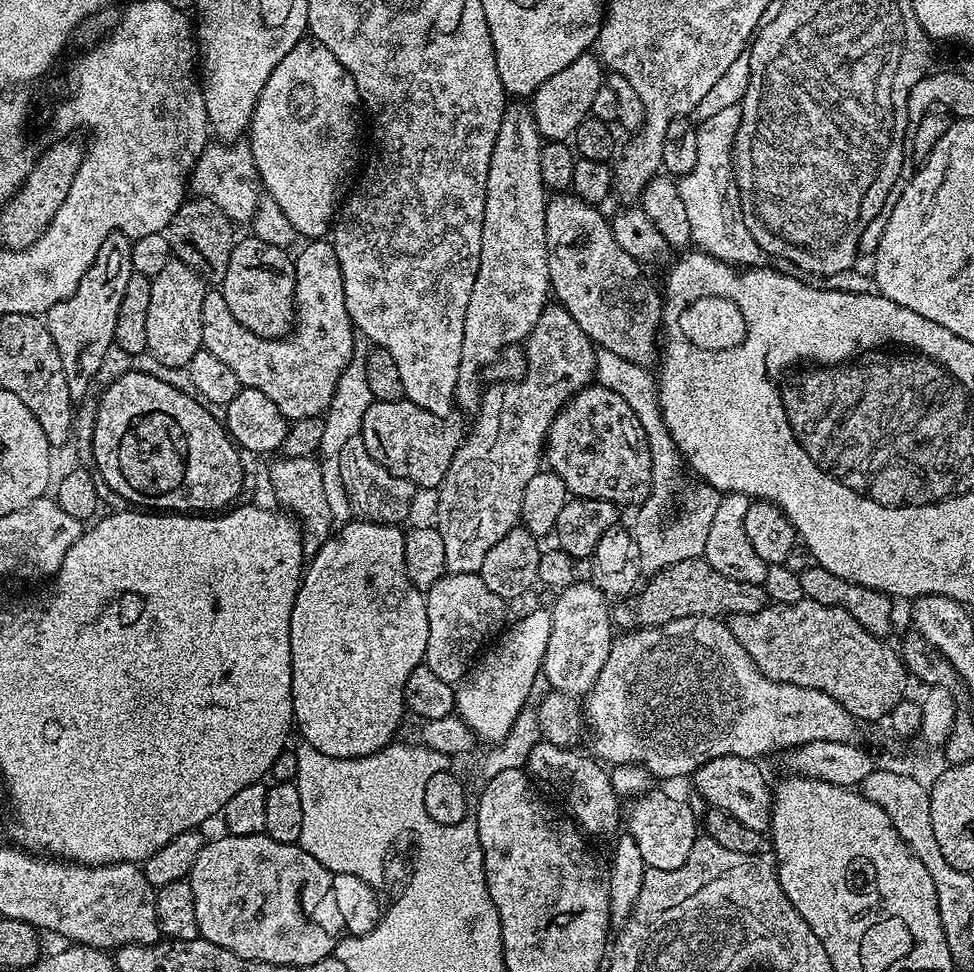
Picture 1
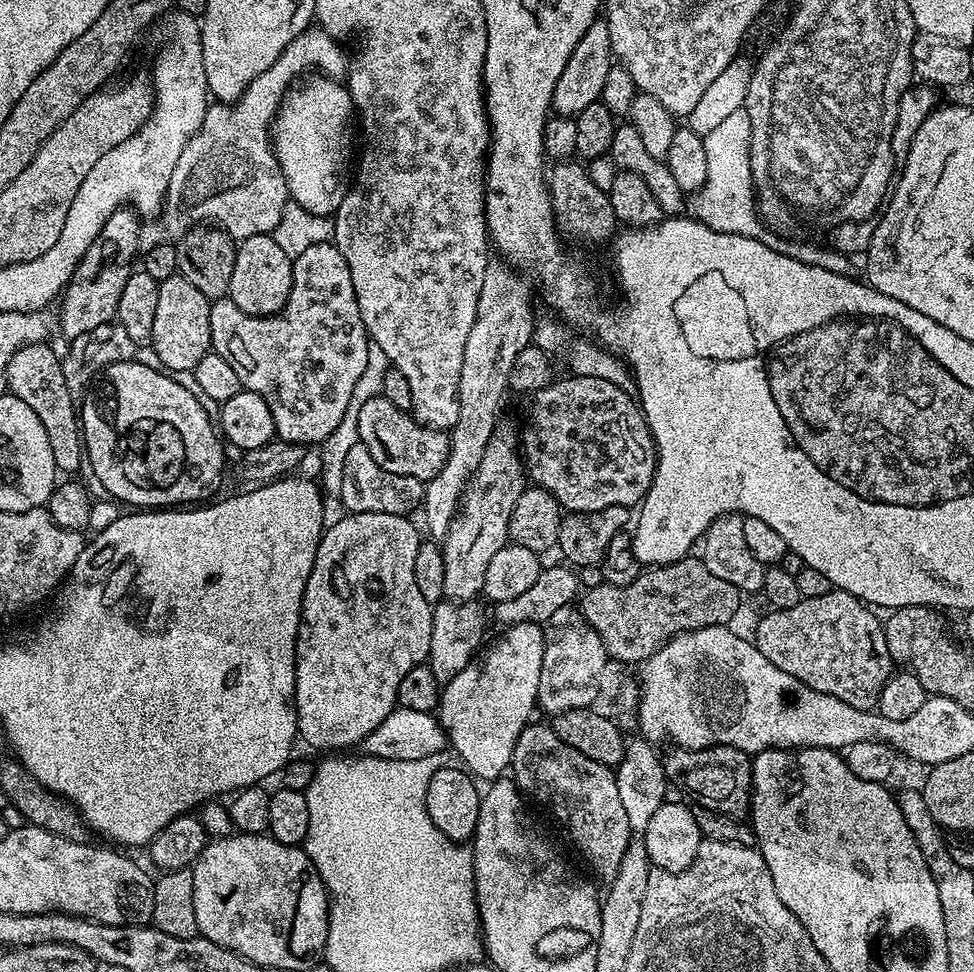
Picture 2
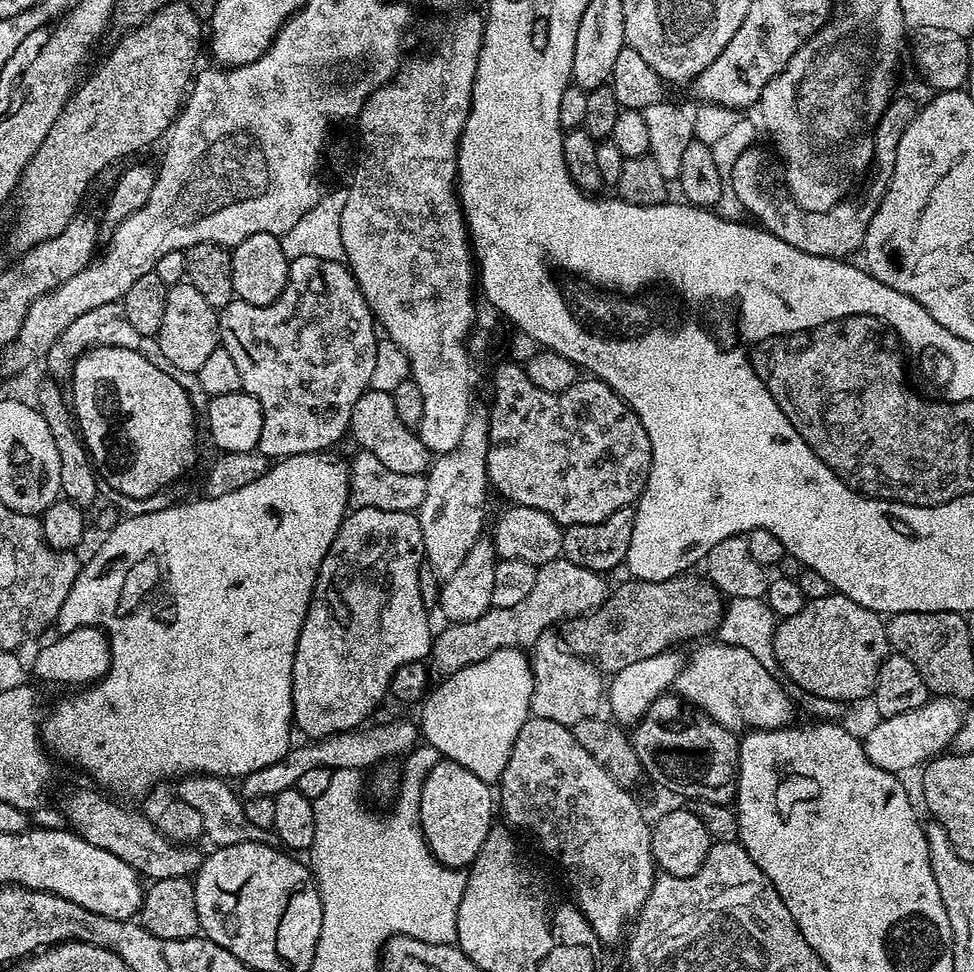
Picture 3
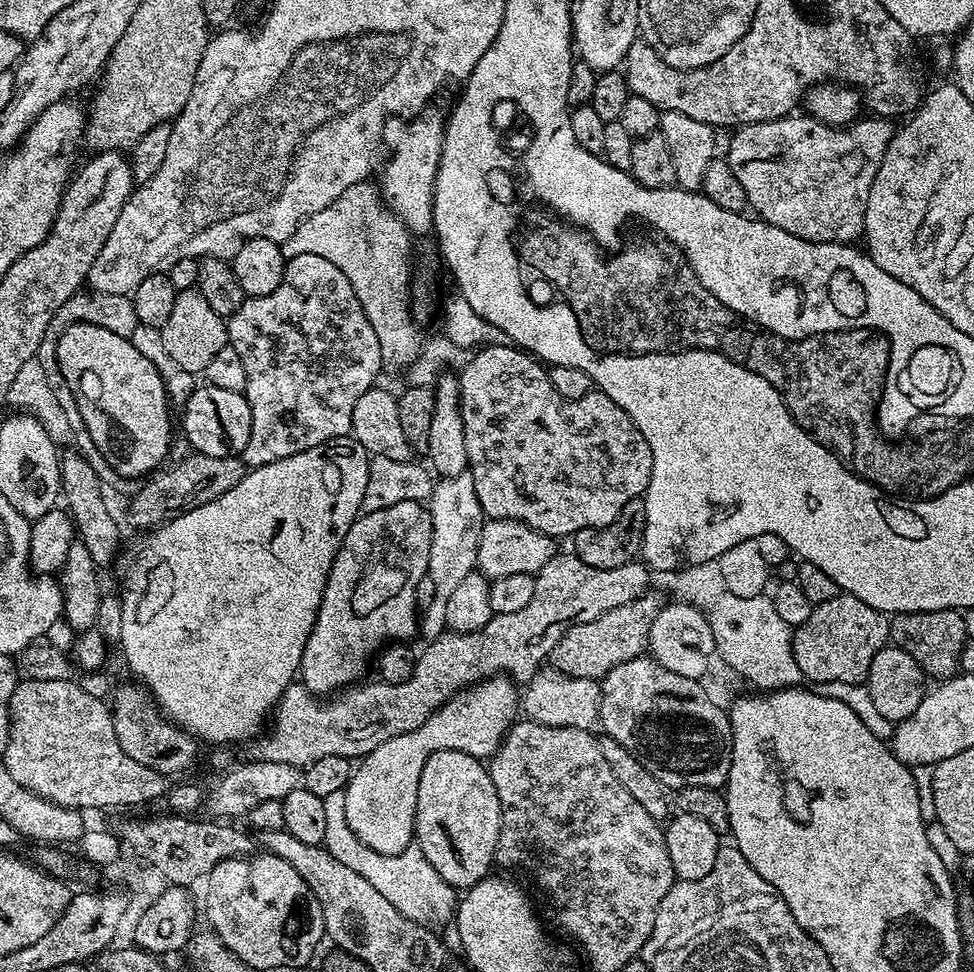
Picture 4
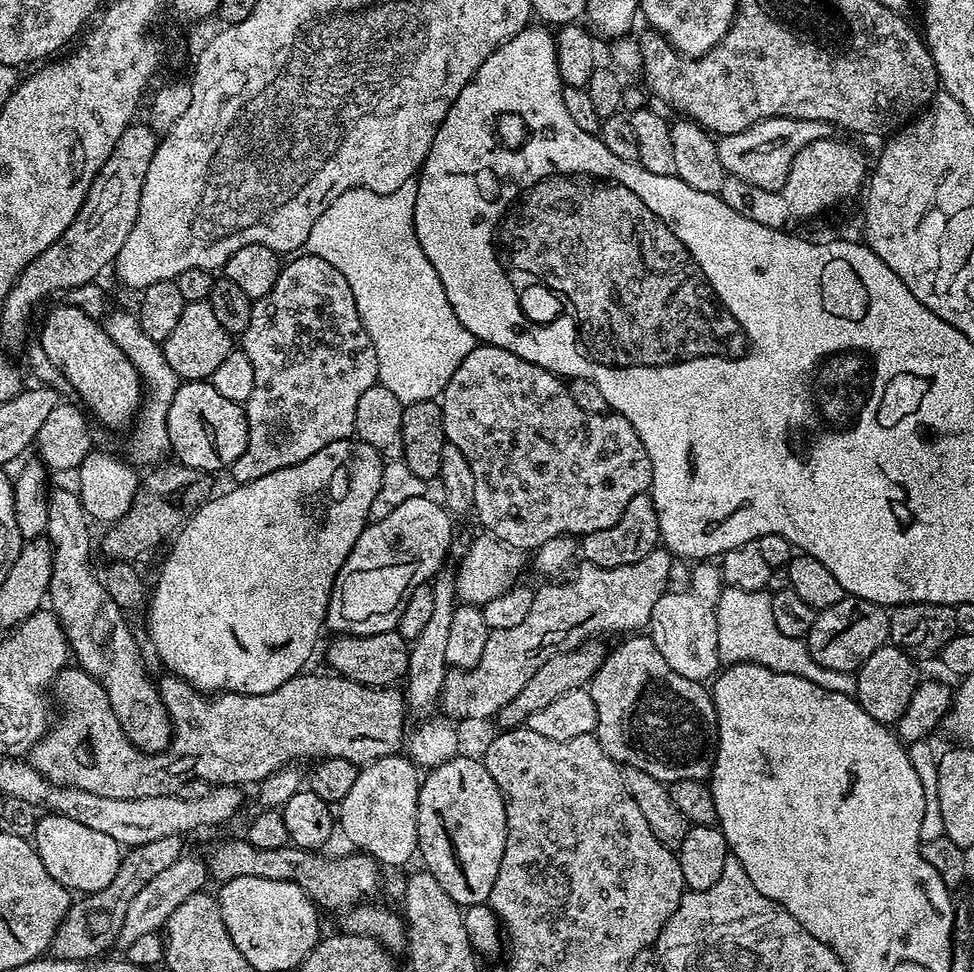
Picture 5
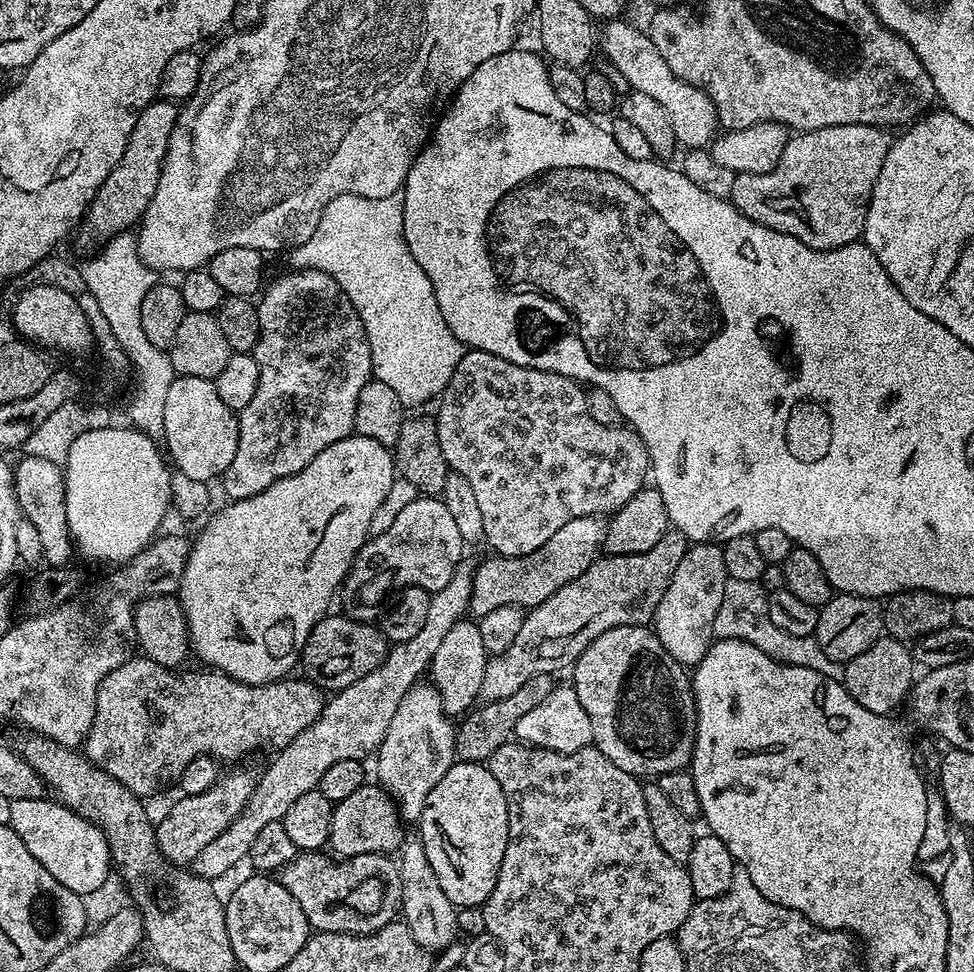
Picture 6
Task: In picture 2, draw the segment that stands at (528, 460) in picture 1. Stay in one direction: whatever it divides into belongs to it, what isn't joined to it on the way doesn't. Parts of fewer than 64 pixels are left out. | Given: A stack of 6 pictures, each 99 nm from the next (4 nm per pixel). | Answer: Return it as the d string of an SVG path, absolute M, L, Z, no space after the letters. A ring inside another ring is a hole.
M504 422L497 423L482 460L464 487L464 499L460 502L459 513L452 519L448 532L442 537L446 579L444 595L452 602L472 602L484 591L486 569L490 558L498 554L509 543L508 527L514 502L524 493L526 469L517 429Z

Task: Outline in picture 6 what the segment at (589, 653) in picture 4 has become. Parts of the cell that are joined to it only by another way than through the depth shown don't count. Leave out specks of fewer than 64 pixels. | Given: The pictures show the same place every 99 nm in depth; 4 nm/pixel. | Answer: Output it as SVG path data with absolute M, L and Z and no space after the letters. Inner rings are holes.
M538 674L530 678L530 682L525 682L510 698L501 700L490 700L473 707L471 711L463 717L464 721L459 721L456 729L456 754L464 762L486 762L498 750L498 746L509 743L513 739L519 720L525 714L530 714L534 706L543 702L551 694L554 681L549 674Z

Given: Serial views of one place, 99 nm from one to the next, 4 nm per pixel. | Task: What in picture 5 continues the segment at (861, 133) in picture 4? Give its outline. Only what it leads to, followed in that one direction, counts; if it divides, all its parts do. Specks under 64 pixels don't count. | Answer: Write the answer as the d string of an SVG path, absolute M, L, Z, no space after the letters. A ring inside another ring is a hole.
M775 116L769 120L760 120L738 134L719 137L716 140L716 149L727 175L742 178L742 182L753 184L762 190L776 190L788 181L788 167L794 162L798 150L810 146L810 142L829 139L833 132L833 125L824 120Z

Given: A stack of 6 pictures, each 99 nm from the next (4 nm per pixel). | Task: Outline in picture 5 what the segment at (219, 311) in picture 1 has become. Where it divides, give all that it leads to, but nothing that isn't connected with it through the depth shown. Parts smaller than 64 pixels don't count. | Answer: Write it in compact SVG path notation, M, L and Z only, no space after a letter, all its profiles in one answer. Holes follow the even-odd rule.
M307 254L297 255L295 258L281 267L278 274L278 282L262 298L252 301L250 310L250 326L242 333L242 351L246 358L250 358L250 366L254 366L254 390L250 390L248 403L243 405L244 413L248 419L248 441L246 450L241 454L230 469L230 475L236 484L254 482L266 474L274 474L274 470L282 470L286 466L294 466L298 462L306 462L310 454L318 454L322 446L330 446L330 442L349 439L356 431L356 411L358 410L358 398L370 390L372 384L377 383L378 358L374 354L374 342L370 342L370 334L366 334L366 326L362 326L362 318L358 318L358 306L354 302L354 290L350 290L350 282L330 262L326 262L317 256Z

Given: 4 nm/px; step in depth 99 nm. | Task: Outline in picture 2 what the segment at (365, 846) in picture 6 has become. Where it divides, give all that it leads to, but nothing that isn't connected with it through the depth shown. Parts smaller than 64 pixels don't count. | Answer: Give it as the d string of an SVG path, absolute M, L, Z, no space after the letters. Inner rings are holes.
M522 622L509 624L501 632L504 633L492 645L489 643L462 671L447 680L440 694L438 719L448 735L451 751L456 756L460 755L459 763L480 782L501 779L509 771L518 734L522 734L524 727L533 719L532 711L538 708L536 695L538 678L542 678L544 628Z

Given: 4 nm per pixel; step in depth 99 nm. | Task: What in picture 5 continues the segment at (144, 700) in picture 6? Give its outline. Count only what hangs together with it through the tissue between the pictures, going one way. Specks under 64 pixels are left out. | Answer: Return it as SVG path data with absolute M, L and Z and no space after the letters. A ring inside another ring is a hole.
M69 666L63 668L54 681L54 696L56 692L57 698L64 703L64 717L57 724L55 721L44 737L33 746L30 763L50 782L62 787L89 791L103 798L142 799L177 795L179 787L187 780L205 780L210 786L256 786L280 768L300 762L296 760L315 762L325 756L333 756L363 766L371 760L394 756L401 751L406 740L406 696L399 687L371 688L348 680L345 676L308 675L290 678L290 682L282 682L278 690L270 690L266 694L205 694L179 676L165 675L165 680L161 679L158 687L168 717L172 720L172 743L163 752L142 752L126 738L122 726L118 726L110 698L99 680L89 676L83 667Z

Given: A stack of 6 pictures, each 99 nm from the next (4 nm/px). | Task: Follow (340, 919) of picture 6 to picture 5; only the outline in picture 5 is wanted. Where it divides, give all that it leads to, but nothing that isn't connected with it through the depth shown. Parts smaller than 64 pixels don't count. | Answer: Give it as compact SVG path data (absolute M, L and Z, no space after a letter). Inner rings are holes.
M247 838L240 840L224 840L212 852L212 857L207 857L206 863L213 877L217 876L217 881L223 882L242 878L243 876L253 876L254 878L274 878L275 880L289 880L294 882L309 898L316 903L317 909L325 913L336 912L343 913L361 902L368 902L373 899L375 892L380 888L381 865L373 856L366 856L363 852L355 850L353 852L341 855L321 854L316 850L307 848L297 848L295 846L285 846L275 848L274 850L262 850L254 846Z

